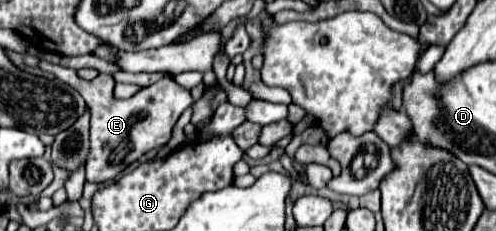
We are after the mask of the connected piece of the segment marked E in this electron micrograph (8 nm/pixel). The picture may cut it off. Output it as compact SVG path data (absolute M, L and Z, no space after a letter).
M44 60L40 62L40 68L52 72L56 78L78 90L86 100L86 106L90 106L90 156L86 162L88 182L112 180L140 156L164 146L170 140L180 114L192 104L190 90L178 86L172 78L162 78L152 86L140 88L134 96L118 100L114 98L116 80L110 74L98 74L94 80L84 80L76 70L48 64Z

